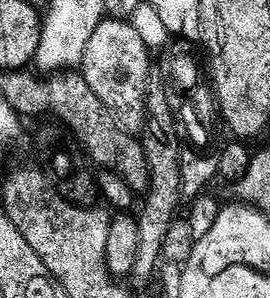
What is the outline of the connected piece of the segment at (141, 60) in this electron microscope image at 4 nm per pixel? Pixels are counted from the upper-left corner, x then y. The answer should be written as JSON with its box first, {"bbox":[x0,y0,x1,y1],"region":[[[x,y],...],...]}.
{"bbox":[80,19,152,135],"region":[[[103,19],[80,66],[82,78],[96,91],[100,103],[114,112],[118,124],[132,134],[138,135],[147,128],[146,98],[152,84],[150,78],[152,50],[140,39],[133,23],[126,19]]]}

